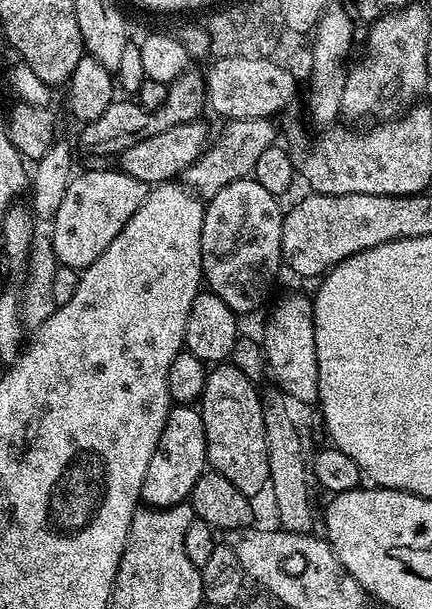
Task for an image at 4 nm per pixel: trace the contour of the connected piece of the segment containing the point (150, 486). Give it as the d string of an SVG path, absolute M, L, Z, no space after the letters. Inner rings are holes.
M191 404L172 405L161 440L157 440L153 460L149 460L149 468L145 468L145 480L139 493L142 505L164 510L188 501L198 478L207 469L207 441L202 413Z

